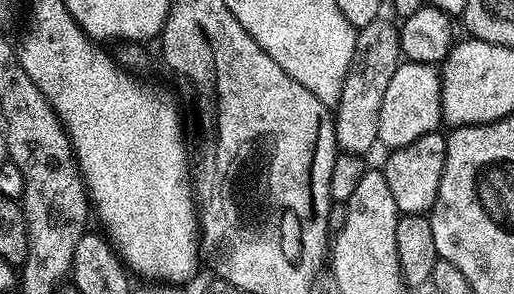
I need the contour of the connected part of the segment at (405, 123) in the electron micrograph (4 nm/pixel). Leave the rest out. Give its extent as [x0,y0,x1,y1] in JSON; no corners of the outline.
[379,62,443,149]

